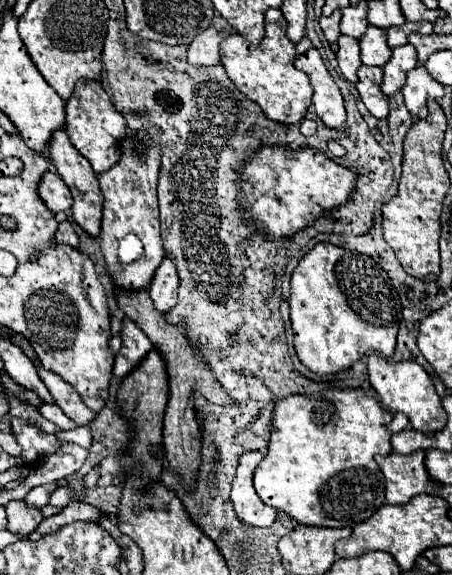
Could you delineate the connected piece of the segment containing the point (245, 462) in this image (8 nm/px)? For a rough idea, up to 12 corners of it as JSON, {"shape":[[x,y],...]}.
{"shape":[[263,455],[239,457],[231,501],[239,521],[267,527],[277,509],[253,489],[253,471]]}

